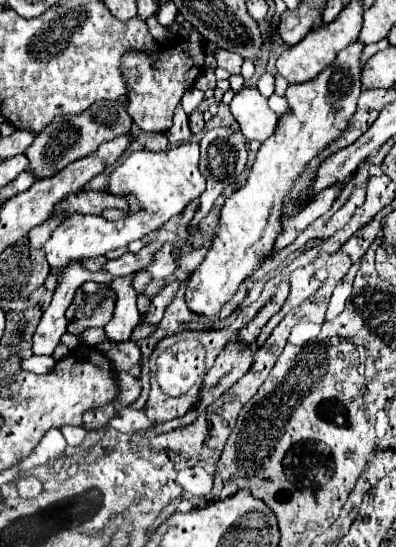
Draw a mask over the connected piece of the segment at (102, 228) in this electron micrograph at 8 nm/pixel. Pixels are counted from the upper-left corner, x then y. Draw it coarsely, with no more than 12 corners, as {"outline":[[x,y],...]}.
{"outline":[[198,146],[132,152],[110,192],[144,212],[70,214],[44,244],[52,268],[104,256],[182,214],[206,182]]}

